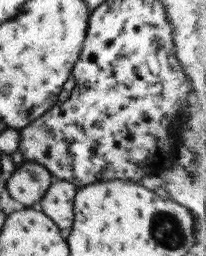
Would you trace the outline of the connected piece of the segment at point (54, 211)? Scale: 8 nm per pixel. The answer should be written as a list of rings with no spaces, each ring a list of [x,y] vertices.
[[[54,179],[46,189],[42,200],[40,200],[40,210],[60,228],[60,230],[70,230],[72,224],[72,198],[74,190],[73,184],[65,180]]]

